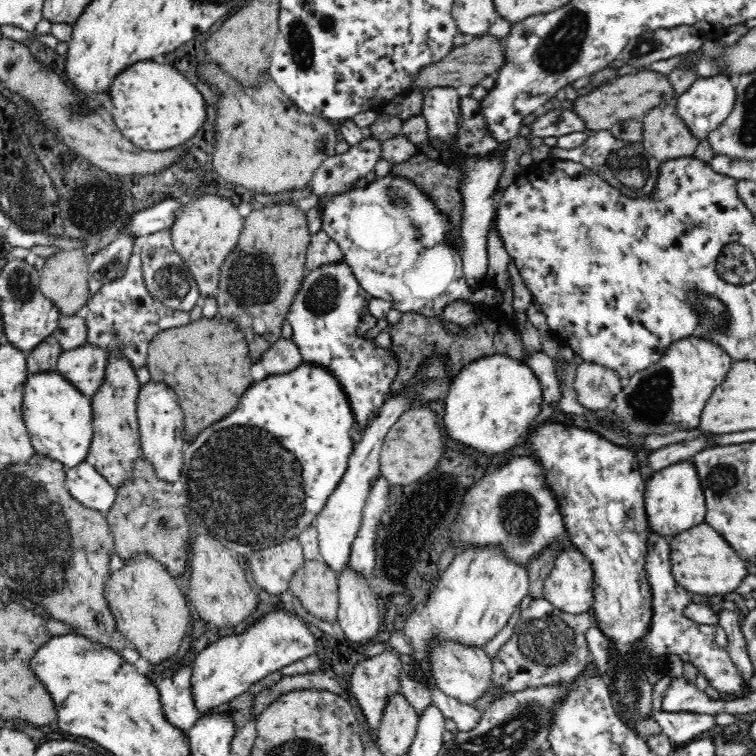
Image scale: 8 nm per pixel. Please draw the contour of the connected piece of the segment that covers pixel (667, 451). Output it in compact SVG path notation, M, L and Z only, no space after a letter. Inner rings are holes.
M708 433L697 440L661 446L647 454L646 462L650 470L659 471L675 462L690 459L701 450L708 448L706 438Z

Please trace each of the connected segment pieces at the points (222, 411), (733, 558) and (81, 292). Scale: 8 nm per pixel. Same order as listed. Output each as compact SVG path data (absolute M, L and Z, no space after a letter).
M218 316L202 317L185 326L160 332L149 345L146 366L152 374L152 380L170 384L178 394L180 406L184 410L186 440L196 438L200 430L228 416L238 406L242 392L254 382L250 374L254 360L248 354L248 342L242 330L236 326L236 322L230 326L224 324Z
M706 522L694 526L692 530L676 534L676 538L670 538L670 554L672 577L678 585L698 597L705 594L710 599L717 600L726 592L735 591L746 576L746 562L738 558L728 542Z
M58 249L45 258L40 276L39 290L60 310L62 316L70 317L83 312L84 306L91 298L88 288L89 262L84 250Z

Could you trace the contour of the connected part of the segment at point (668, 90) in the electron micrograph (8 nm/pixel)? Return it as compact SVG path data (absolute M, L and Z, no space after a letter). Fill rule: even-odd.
M644 69L635 74L628 73L621 77L614 77L598 88L589 89L586 95L576 95L573 97L572 110L585 122L587 132L590 133L609 129L614 123L631 119L642 120L649 110L660 104L671 104L677 96L668 75L656 70Z

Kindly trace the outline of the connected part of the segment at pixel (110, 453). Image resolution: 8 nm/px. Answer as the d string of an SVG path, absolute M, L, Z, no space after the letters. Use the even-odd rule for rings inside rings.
M114 349L108 356L108 366L103 383L91 397L92 442L89 446L90 460L96 470L117 488L124 482L132 461L142 456L139 446L139 427L136 416L136 399L141 387L136 371L122 349Z

